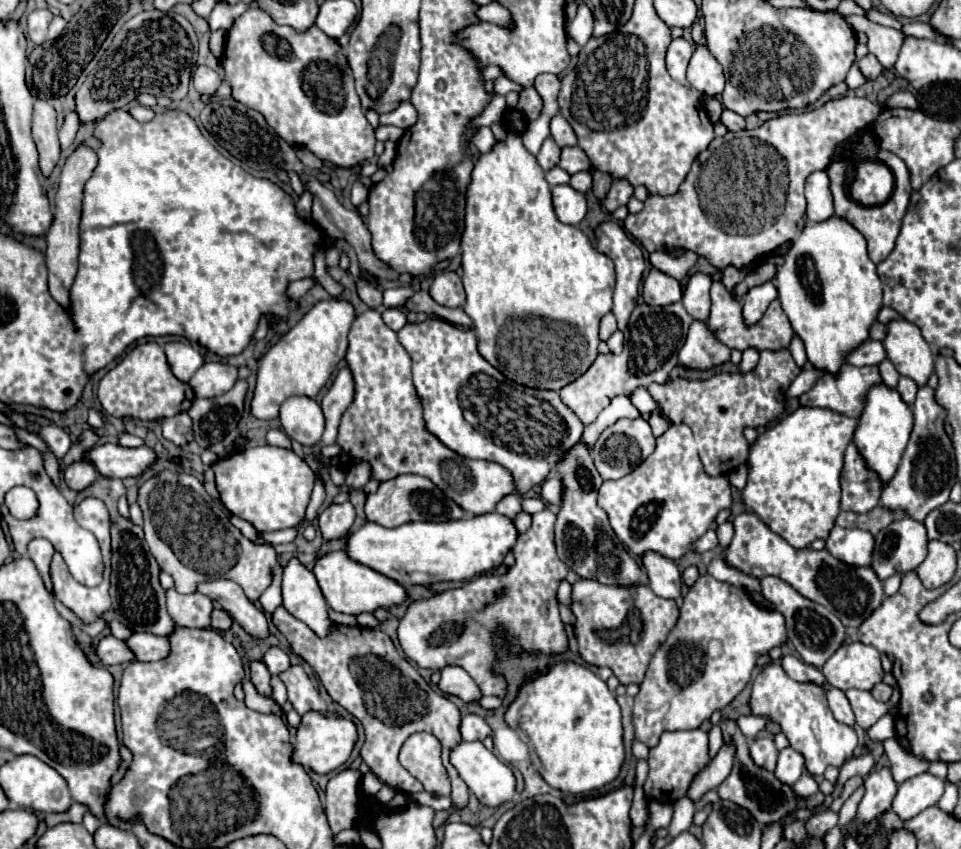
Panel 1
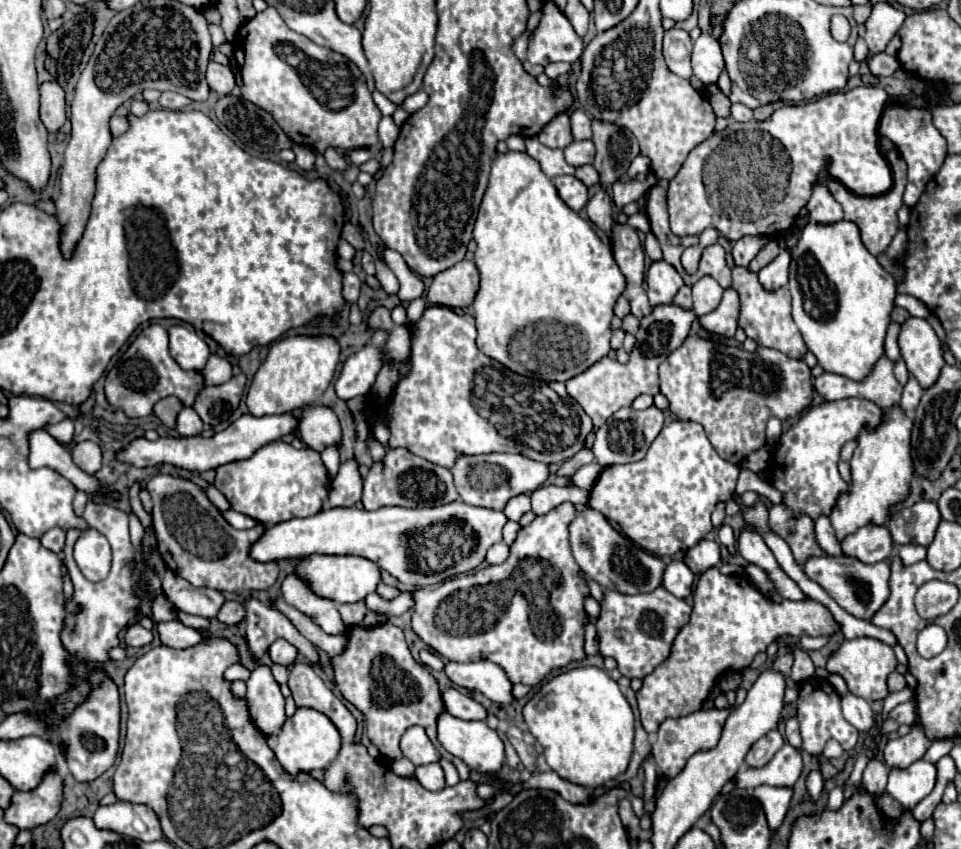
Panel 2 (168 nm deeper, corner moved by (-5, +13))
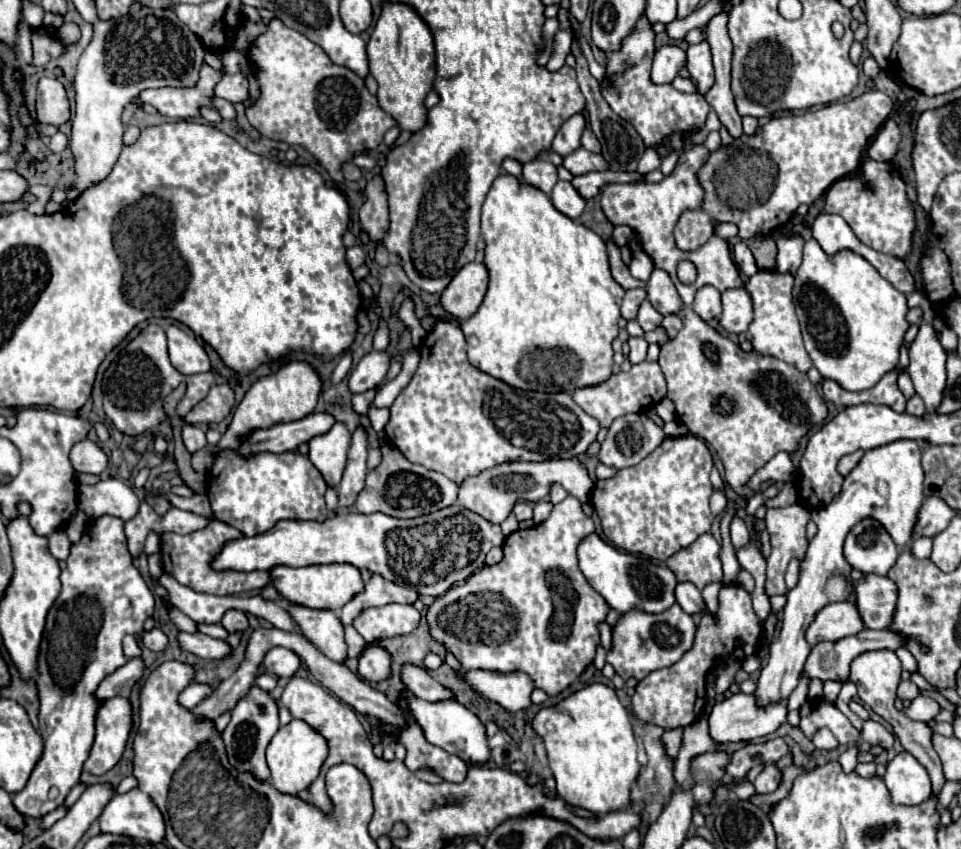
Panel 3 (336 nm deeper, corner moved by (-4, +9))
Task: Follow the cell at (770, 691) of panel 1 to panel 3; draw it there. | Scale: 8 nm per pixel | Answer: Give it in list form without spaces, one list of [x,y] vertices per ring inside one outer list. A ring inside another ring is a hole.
[[[818,701],[816,709],[808,717],[802,717],[800,729],[806,733],[808,739],[812,739],[812,735],[822,727],[828,727],[836,735],[838,743],[842,743],[842,745],[856,743],[860,737],[860,733],[852,727],[852,723],[848,721],[846,715],[842,715],[834,705]]]

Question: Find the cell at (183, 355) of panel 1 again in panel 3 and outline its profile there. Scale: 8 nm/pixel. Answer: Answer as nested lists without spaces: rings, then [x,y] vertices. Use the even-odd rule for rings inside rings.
[[[170,325],[166,329],[166,337],[168,337],[170,363],[182,375],[196,375],[196,373],[210,371],[210,359],[208,359],[204,347],[194,337],[186,335],[176,325]]]

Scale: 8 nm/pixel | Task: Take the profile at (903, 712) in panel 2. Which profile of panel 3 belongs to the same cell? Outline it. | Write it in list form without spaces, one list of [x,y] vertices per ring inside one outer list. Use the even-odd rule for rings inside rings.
[[[918,695],[912,705],[904,709],[904,713],[914,721],[932,721],[940,713],[940,705],[932,697]]]

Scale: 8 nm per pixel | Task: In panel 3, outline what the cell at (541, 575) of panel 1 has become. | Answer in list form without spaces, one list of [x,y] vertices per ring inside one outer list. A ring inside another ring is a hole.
[[[568,495],[562,503],[554,505],[550,517],[548,517],[544,523],[540,523],[540,525],[536,525],[536,527],[530,527],[530,529],[518,529],[518,531],[510,533],[510,535],[506,537],[506,541],[504,541],[504,547],[502,547],[502,549],[504,549],[504,557],[502,557],[500,563],[496,563],[496,565],[484,565],[480,571],[476,571],[472,577],[468,577],[464,585],[456,585],[456,587],[452,587],[452,589],[448,589],[446,595],[438,597],[438,599],[430,605],[426,617],[428,617],[428,623],[430,623],[432,637],[434,637],[438,643],[446,645],[446,649],[450,649],[450,651],[454,653],[454,657],[460,661],[460,665],[462,665],[464,669],[484,669],[484,671],[502,671],[502,673],[506,673],[506,671],[524,671],[524,673],[528,673],[528,675],[534,679],[534,685],[536,685],[538,689],[546,691],[550,697],[562,693],[562,691],[564,691],[566,687],[570,687],[572,681],[574,681],[576,677],[580,677],[580,673],[594,661],[596,647],[600,645],[600,631],[598,631],[598,625],[606,619],[608,609],[610,609],[610,605],[604,601],[604,597],[600,597],[600,593],[596,593],[596,591],[590,587],[590,583],[586,581],[586,577],[584,577],[582,571],[578,569],[576,549],[578,549],[580,541],[582,541],[584,537],[592,535],[594,531],[596,531],[594,521],[584,515],[584,511],[582,511],[582,507],[580,507],[580,501],[578,501],[576,497],[572,497],[572,495]]]

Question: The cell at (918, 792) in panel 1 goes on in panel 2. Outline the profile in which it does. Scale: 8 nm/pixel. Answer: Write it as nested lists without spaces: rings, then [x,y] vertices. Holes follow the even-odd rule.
[[[923,759],[911,763],[907,769],[893,769],[889,773],[887,793],[899,801],[905,809],[913,809],[921,799],[925,799],[937,781],[937,767]]]

